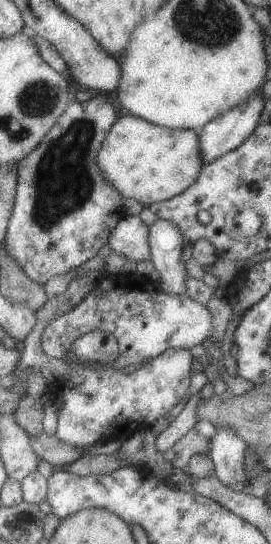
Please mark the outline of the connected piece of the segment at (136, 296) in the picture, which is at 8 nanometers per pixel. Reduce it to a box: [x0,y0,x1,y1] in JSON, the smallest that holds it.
[41,274,213,370]

